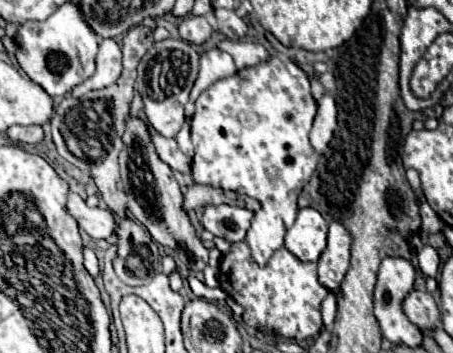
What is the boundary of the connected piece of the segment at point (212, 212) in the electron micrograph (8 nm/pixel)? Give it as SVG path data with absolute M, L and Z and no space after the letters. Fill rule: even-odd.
M207 204L201 224L213 236L221 236L227 242L241 242L245 240L251 218L253 218L253 212L249 212L247 208L229 206L229 204L219 204L219 206Z

